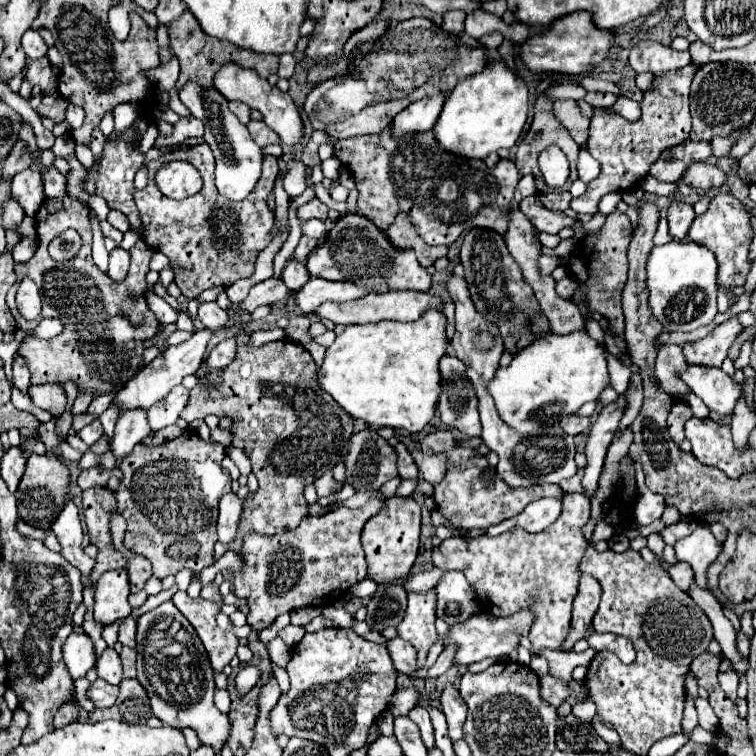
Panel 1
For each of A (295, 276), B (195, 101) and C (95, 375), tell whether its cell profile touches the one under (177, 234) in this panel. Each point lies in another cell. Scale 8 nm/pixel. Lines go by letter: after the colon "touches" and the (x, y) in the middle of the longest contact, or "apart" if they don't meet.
A: apart
B: touches (215, 183)
C: touches (148, 244)

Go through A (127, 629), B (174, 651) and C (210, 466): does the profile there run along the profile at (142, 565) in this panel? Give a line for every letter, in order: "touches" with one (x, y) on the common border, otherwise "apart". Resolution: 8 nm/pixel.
A: apart
B: apart
C: touches (140, 555)

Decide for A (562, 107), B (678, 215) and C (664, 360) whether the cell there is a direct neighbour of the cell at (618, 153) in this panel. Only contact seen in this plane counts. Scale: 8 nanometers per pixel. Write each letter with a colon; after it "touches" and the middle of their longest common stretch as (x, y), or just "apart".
A: touches (588, 131)
B: apart
C: apart

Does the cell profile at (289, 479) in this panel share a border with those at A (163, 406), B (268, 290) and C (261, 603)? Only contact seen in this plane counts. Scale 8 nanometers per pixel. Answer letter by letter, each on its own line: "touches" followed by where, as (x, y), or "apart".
A: touches (185, 404)
B: touches (246, 311)
C: touches (269, 535)

